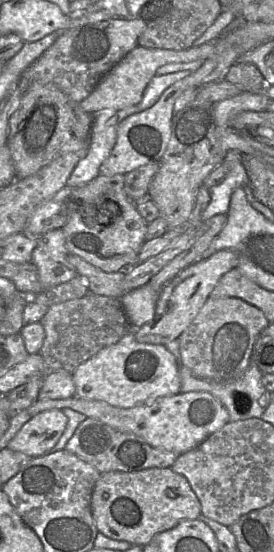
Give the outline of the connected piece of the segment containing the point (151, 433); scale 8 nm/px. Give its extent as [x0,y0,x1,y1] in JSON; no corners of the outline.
[26,391,229,454]

